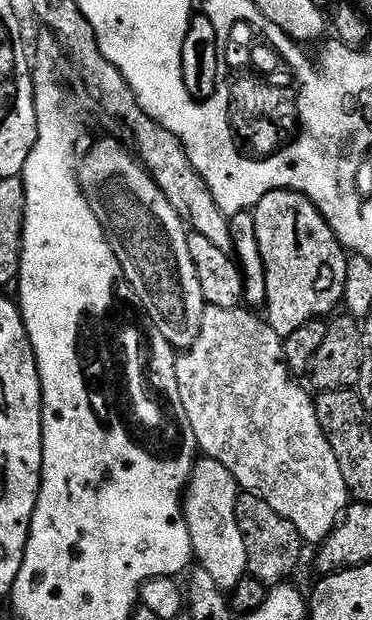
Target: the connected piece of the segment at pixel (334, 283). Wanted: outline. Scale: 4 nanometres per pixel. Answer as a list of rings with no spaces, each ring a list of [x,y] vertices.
[[[271,190],[263,199],[261,199],[253,208],[255,215],[255,227],[257,228],[257,244],[261,248],[261,260],[265,264],[265,284],[267,285],[267,305],[265,307],[266,317],[271,323],[273,332],[277,332],[282,339],[287,339],[293,332],[303,329],[309,323],[316,320],[326,319],[326,314],[342,300],[343,294],[348,293],[347,279],[349,271],[347,271],[347,258],[349,258],[348,251],[344,250],[342,244],[339,242],[339,237],[331,231],[331,225],[323,218],[322,212],[317,209],[306,194],[299,194],[296,190]]]

